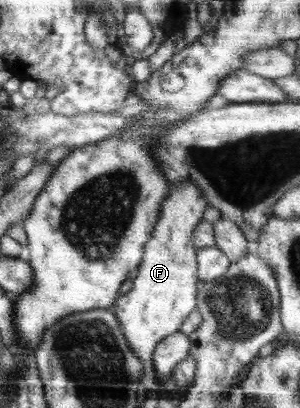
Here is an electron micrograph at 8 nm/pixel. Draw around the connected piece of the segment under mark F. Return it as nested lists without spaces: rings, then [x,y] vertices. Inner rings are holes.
[[[183,179],[183,183],[172,185],[169,195],[163,199],[163,206],[159,211],[159,219],[155,223],[155,229],[151,233],[151,239],[145,243],[142,261],[139,263],[139,274],[133,280],[133,288],[125,295],[120,295],[114,303],[111,311],[115,314],[119,324],[122,326],[125,339],[128,341],[131,351],[139,357],[143,363],[143,376],[139,378],[141,392],[159,389],[160,380],[153,368],[153,352],[155,346],[167,336],[179,331],[179,327],[188,318],[188,315],[196,309],[198,292],[198,270],[197,270],[197,247],[193,244],[193,230],[199,221],[203,220],[203,214],[207,208],[207,197],[199,191],[199,187],[191,179]]]

